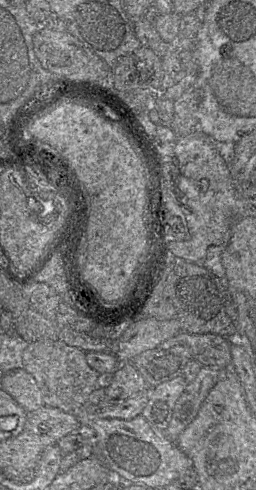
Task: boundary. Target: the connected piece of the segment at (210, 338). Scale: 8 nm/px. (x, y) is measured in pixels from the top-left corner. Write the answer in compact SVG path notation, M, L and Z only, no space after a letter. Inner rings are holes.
M181 331L162 342L157 348L168 350L175 345L188 345L191 348L192 358L199 361L202 366L230 370L233 340L235 339L214 333L192 334Z

